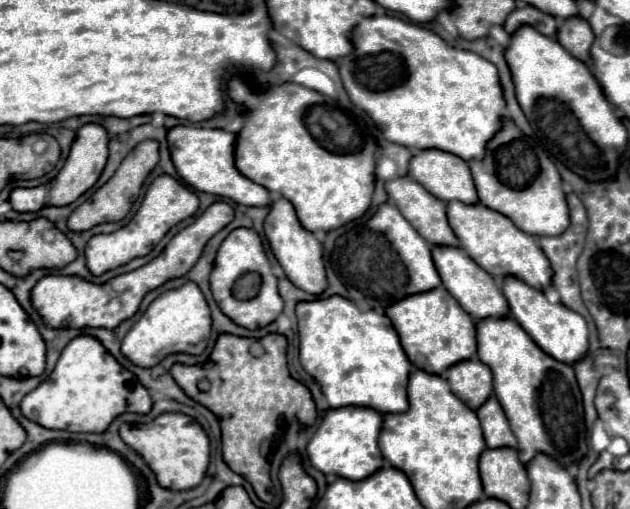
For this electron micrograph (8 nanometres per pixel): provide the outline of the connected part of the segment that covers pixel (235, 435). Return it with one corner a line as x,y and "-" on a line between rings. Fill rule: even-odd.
221,335
215,343
211,359
203,365
185,367
173,365
171,375
177,385
197,403
215,413
221,425
221,443
223,443
223,459
231,471
243,475
247,465
259,459
259,449
265,439
271,435
279,435
285,431
287,423
301,415
301,397
303,397
303,427
311,427
315,423
317,411
311,393
307,387
291,379
287,371
287,339
283,335
267,335
263,339
245,339
235,335
-
251,343
261,343
263,353
253,357
-
205,377
211,383
209,393
201,393
197,389
197,381

